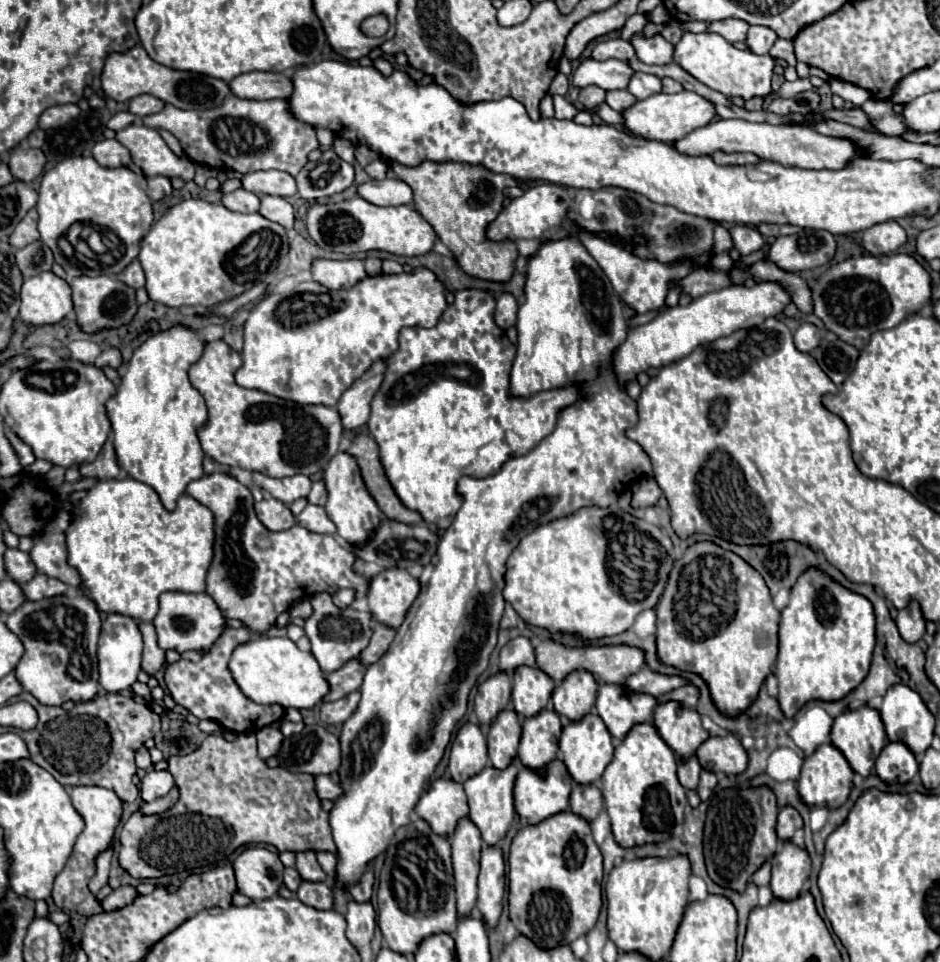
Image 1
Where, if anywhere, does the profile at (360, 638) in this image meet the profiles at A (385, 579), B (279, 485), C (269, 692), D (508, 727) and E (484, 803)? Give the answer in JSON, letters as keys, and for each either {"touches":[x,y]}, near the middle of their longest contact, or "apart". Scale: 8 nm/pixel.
{"A":{"touches":[370,613]},"B":"apart","C":{"touches":[317,661]},"D":"apart","E":"apart"}

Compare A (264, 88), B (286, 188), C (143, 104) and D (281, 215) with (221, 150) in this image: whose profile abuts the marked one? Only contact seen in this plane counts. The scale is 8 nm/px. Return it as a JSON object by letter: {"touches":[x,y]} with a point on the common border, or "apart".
{"A":{"touches":[257,99]},"B":{"touches":[271,169]},"C":{"touches":[153,113]},"D":"apart"}

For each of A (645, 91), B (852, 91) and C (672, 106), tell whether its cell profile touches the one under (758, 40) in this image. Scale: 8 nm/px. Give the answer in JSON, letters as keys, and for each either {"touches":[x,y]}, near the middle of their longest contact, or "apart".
{"A":"apart","B":"apart","C":"apart"}

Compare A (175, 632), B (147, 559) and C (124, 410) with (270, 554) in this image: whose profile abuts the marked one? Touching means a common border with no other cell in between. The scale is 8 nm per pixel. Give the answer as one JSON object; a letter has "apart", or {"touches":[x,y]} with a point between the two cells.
{"A":{"touches":[216,604]},"B":{"touches":[213,533]},"C":{"touches":[191,481]}}

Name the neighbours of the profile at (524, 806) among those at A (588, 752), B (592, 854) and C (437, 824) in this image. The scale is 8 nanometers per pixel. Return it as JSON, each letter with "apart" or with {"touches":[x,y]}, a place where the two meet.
{"A":{"touches":[567,769]},"B":{"touches":[548,817]},"C":"apart"}

